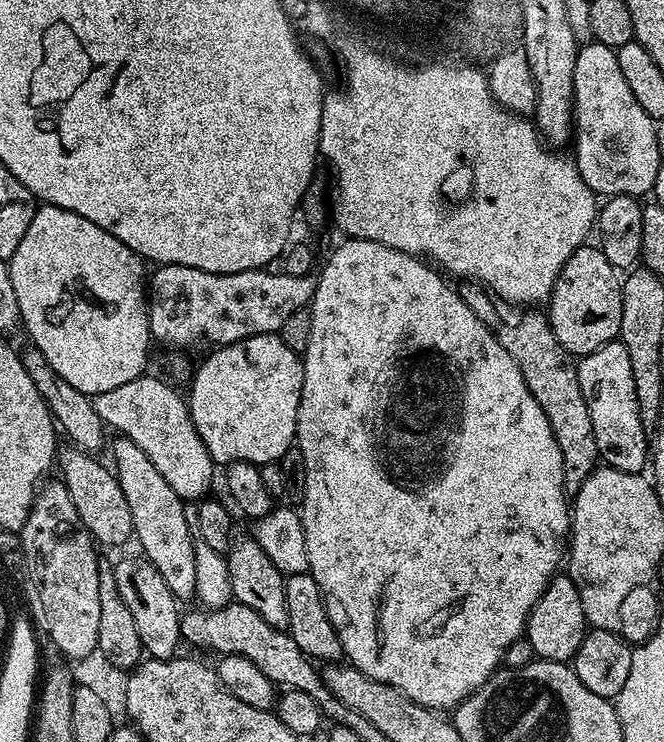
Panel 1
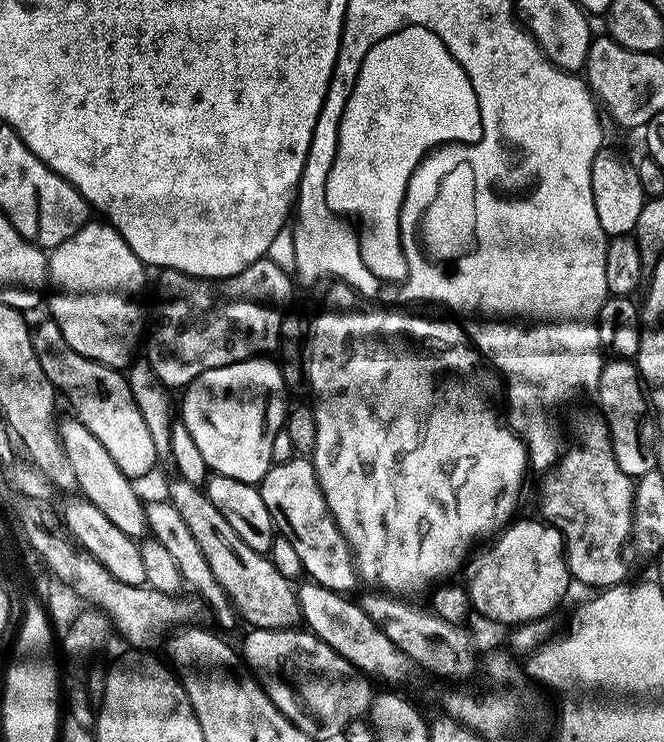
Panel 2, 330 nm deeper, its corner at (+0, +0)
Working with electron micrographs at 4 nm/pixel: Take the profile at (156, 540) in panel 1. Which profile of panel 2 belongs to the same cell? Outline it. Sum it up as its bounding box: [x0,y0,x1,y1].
[32,318,158,478]

